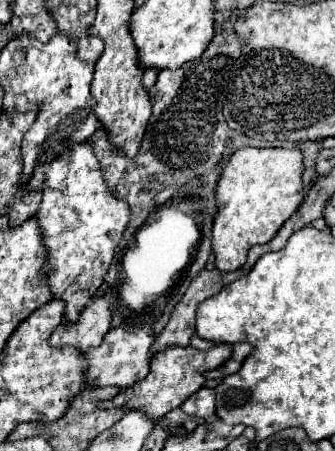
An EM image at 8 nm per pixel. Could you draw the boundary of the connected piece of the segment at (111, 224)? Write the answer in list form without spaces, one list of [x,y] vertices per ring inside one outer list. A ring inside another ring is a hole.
[[[91,141],[71,145],[67,153],[61,153],[51,163],[39,163],[29,181],[31,189],[43,189],[39,227],[43,229],[41,235],[51,255],[49,285],[53,295],[67,303],[65,317],[75,321],[87,303],[91,303],[109,271],[115,247],[131,219],[131,207],[125,201],[119,201],[115,191],[105,183]]]

